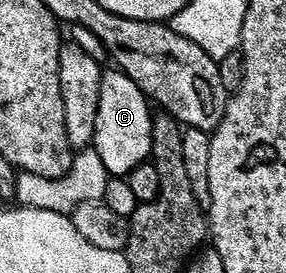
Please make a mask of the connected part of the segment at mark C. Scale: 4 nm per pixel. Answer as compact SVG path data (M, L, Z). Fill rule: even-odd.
M120 71L102 72L99 91L99 119L95 123L92 148L103 159L110 178L128 178L135 167L146 164L153 155L153 118L149 98Z

